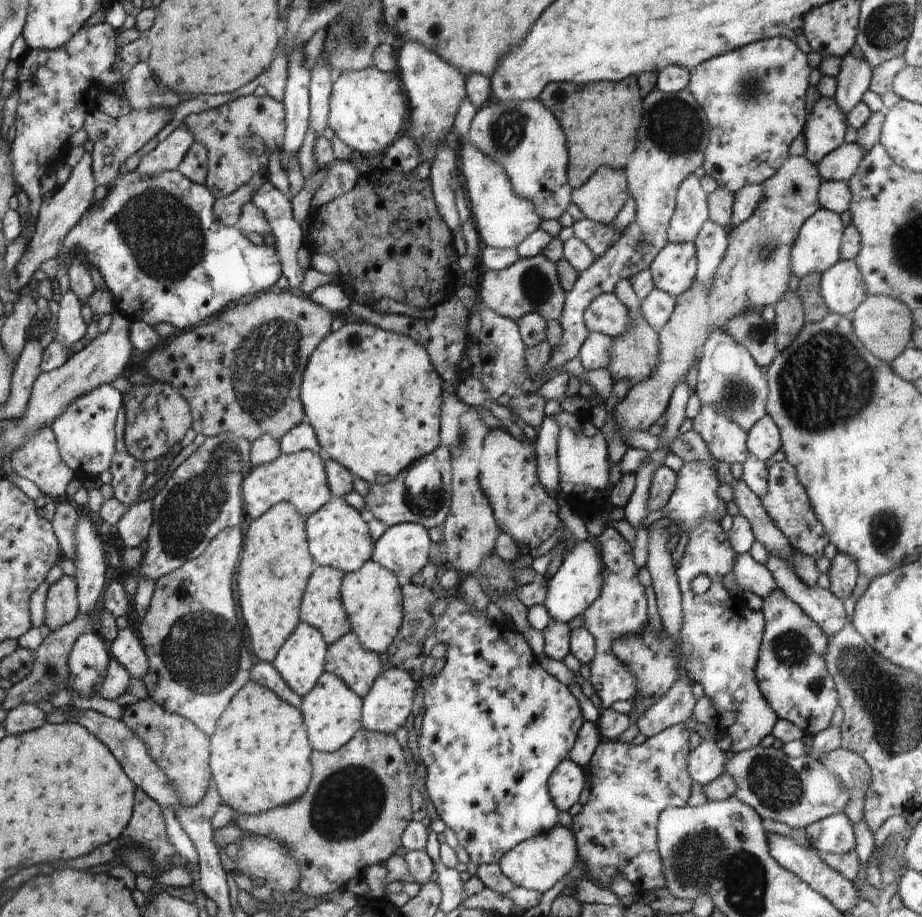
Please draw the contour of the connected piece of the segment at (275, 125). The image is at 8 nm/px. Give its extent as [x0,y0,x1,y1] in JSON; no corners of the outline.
[182,95,287,198]

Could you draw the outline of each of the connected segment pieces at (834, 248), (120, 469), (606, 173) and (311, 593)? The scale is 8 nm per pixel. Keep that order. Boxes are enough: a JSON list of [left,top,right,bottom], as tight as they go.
[[792,208,844,278],[109,413,146,505],[573,167,630,224],[299,565,350,644]]

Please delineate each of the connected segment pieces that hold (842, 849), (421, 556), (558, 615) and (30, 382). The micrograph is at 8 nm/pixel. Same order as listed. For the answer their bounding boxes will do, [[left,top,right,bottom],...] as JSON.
[[805,812,856,855],[375,523,432,585],[544,537,605,623],[4,339,44,419]]

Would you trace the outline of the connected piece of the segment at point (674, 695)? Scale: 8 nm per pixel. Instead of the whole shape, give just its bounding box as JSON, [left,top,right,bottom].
[635,673,696,738]

